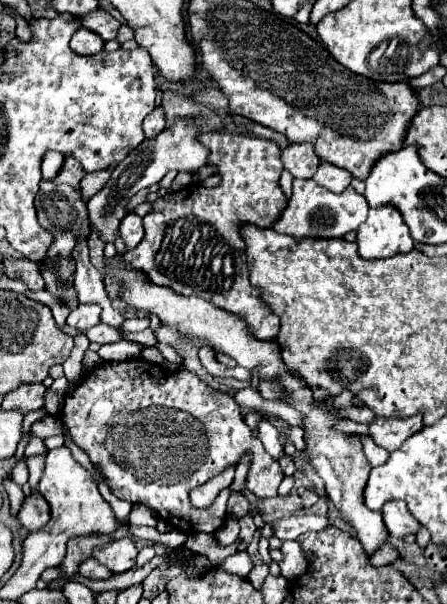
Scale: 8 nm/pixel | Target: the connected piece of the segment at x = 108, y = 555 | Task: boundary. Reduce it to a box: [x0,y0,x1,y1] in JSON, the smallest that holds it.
[93,538,137,574]

